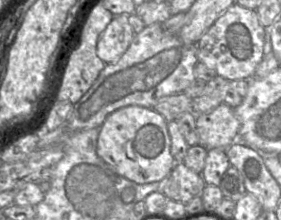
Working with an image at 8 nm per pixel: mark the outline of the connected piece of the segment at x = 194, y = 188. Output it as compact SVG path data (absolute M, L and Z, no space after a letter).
M182 162L173 167L163 193L168 199L186 204L192 198L201 196L205 185L201 174L195 173Z

